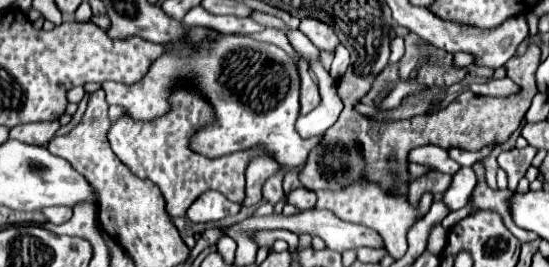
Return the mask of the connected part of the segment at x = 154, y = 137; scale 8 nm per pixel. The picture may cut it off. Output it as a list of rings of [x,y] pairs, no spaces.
[[[181,89],[177,91],[177,97],[173,97],[173,109],[165,117],[151,121],[147,125],[139,125],[139,121],[133,121],[129,115],[119,119],[109,129],[109,143],[115,155],[129,167],[129,171],[141,179],[153,181],[165,201],[167,201],[167,213],[171,217],[185,217],[191,203],[205,191],[215,189],[227,199],[241,203],[245,197],[245,167],[251,157],[265,155],[261,149],[253,149],[247,153],[233,153],[219,159],[207,159],[191,149],[187,149],[189,135],[197,129],[201,123],[209,123],[213,119],[213,109],[201,101],[193,93],[193,89]]]

